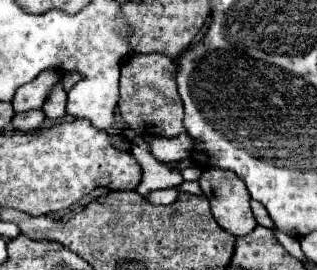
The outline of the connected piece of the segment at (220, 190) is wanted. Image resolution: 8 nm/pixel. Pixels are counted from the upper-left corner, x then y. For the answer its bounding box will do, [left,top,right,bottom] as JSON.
[199,169,257,237]

